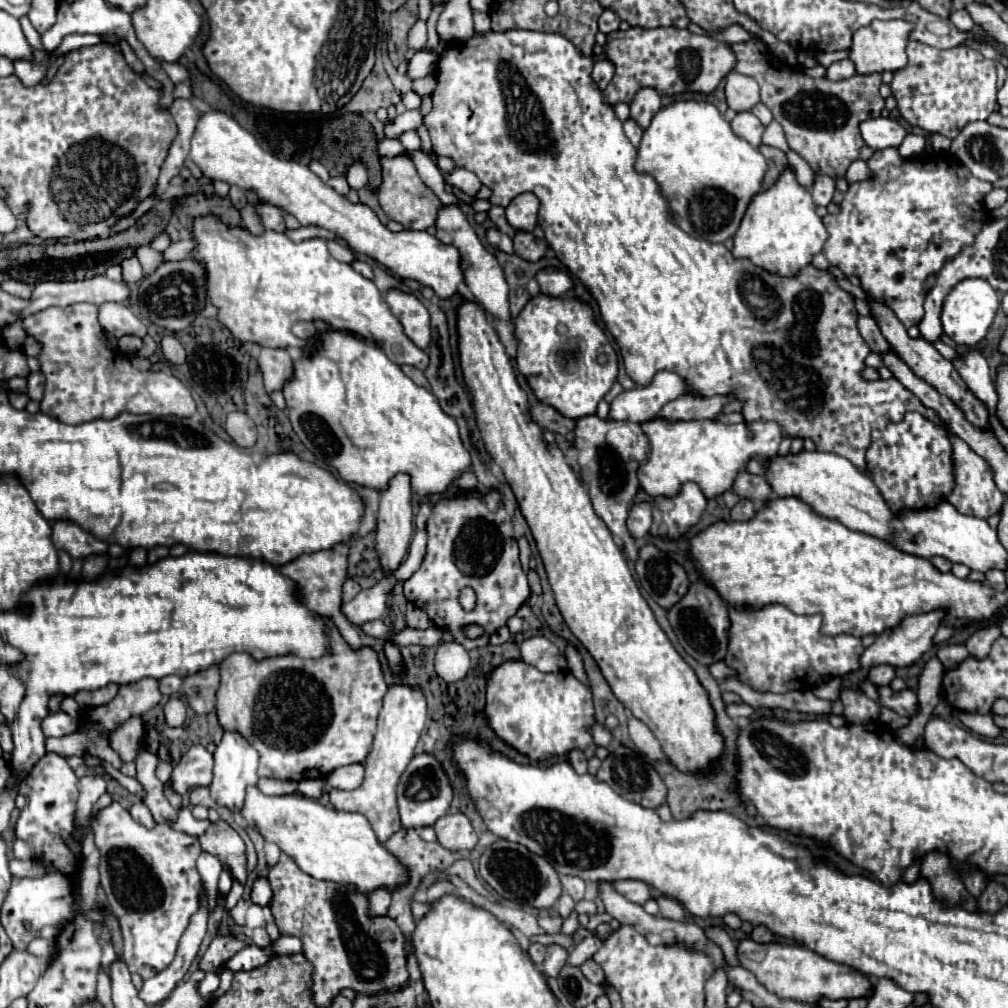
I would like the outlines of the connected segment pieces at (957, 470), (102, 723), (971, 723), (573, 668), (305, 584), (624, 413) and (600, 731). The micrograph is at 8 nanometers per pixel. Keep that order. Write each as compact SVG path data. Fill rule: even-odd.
M949 432L949 440L953 446L953 474L955 474L955 488L951 490L951 494L945 496L947 502L951 502L961 514L971 514L977 518L989 518L995 512L1001 510L1003 506L1003 494L1001 490L995 486L993 478L991 478L991 470L987 470L987 462L983 462L983 458L979 458L959 436L955 436L953 432Z
M143 678L135 684L127 684L127 686L121 686L117 696L103 704L103 706L97 706L93 710L89 710L87 714L83 714L81 722L79 722L79 728L63 738L47 738L45 740L45 748L47 752L55 752L63 758L69 758L69 756L83 756L83 754L91 754L95 758L101 758L109 764L113 764L115 768L119 769L123 762L119 758L119 754L111 748L111 742L109 742L109 736L113 730L117 730L125 720L129 720L131 716L141 716L145 714L147 710L155 708L161 700L161 692L159 692L159 686L157 686L157 680L155 678Z
M955 712L955 718L965 726L969 728L971 732L979 734L979 736L985 736L985 738L997 738L1001 734L1001 728L995 726L993 718L991 716L983 716L983 714L971 714L971 712Z
M567 642L567 650L565 650L565 658L567 658L567 664L569 664L569 672L581 680L585 686L589 686L589 680L587 680L587 674L585 674L585 668L583 668L583 658L581 658L581 652L571 644Z
M335 546L331 550L319 550L319 552L313 552L313 554L303 554L299 558L295 558L293 562L285 564L279 568L285 576L289 576L291 580L297 582L299 586L299 594L303 598L303 602L307 604L309 610L321 614L321 616L327 616L335 622L339 634L343 636L343 640L353 648L353 650L359 650L363 648L363 642L359 638L359 632L357 628L341 614L341 588L343 588L343 582L347 580L347 550L341 548L341 546Z
M661 370L655 374L649 386L637 386L633 390L623 390L609 410L611 420L645 422L651 420L669 400L687 394L687 384L675 372Z
M595 724L591 732L593 732L593 738L595 738L597 746L605 746L607 748L613 742L613 734L609 730L605 730L601 724Z

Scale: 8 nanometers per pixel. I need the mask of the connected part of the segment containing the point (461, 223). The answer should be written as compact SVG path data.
M441 204L437 210L437 220L435 220L435 228L437 228L437 238L445 244L451 244L459 250L461 254L461 268L463 268L463 276L465 276L465 284L469 286L469 290L473 292L473 296L479 300L479 304L487 310L487 314L491 314L497 320L511 320L509 314L509 286L505 282L503 276L503 268L499 266L497 258L485 250L485 246L481 244L481 240L477 238L473 226L469 224L467 216L461 212L461 208L457 204Z

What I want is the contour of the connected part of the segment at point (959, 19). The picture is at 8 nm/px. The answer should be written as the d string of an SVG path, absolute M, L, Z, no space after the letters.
M957 10L957 12L953 12L953 14L949 16L949 20L951 20L959 30L973 30L973 26L975 26L975 22L973 22L973 18L969 16L967 10Z

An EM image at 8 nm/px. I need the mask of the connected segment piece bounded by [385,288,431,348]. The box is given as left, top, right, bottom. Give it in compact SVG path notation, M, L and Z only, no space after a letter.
M389 290L385 294L385 302L389 304L393 314L399 314L399 322L405 328L405 334L419 346L427 348L431 340L431 328L429 328L429 312L427 308L413 296L403 290Z

